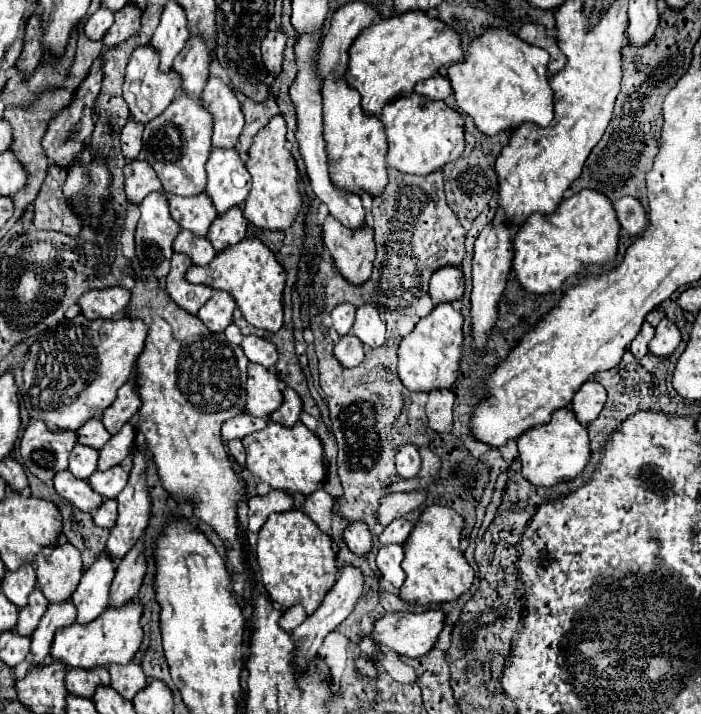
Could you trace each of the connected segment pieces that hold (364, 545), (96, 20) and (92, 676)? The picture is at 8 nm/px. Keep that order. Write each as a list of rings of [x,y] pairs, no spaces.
[[[360,520],[348,522],[344,532],[342,532],[342,538],[344,538],[346,546],[358,556],[366,556],[372,548],[372,534],[370,534],[368,526]]]
[[[100,6],[88,20],[84,26],[84,32],[88,34],[88,38],[92,40],[102,40],[106,30],[114,24],[114,12],[108,10],[106,6]]]
[[[96,666],[90,670],[68,670],[66,672],[66,688],[70,694],[92,698],[98,684],[110,684],[110,674],[106,666]]]

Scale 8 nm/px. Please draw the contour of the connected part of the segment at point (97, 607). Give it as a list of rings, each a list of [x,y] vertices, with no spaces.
[[[102,552],[96,558],[96,562],[82,574],[80,584],[72,594],[72,602],[78,610],[76,622],[80,624],[92,622],[96,616],[104,612],[104,608],[108,606],[108,594],[114,574],[116,574],[116,560],[108,558],[106,552]]]

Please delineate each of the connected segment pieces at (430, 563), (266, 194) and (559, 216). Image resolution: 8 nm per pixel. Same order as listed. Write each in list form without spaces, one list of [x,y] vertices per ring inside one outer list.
[[[428,506],[420,522],[414,526],[412,522],[398,518],[384,528],[380,534],[380,544],[404,544],[404,560],[402,568],[406,572],[406,580],[400,588],[400,598],[408,604],[444,604],[458,600],[464,592],[470,590],[474,580],[474,570],[466,562],[460,550],[460,532],[464,520],[452,508],[446,506]]]
[[[280,114],[274,116],[268,126],[254,136],[254,144],[248,154],[250,160],[246,162],[246,168],[252,174],[252,190],[244,202],[246,220],[256,228],[288,230],[302,210],[302,194],[296,160],[286,148],[286,122]]]
[[[582,190],[566,200],[562,200],[558,212],[544,216],[544,214],[532,214],[526,224],[518,230],[514,238],[514,270],[520,280],[520,284],[534,294],[550,294],[564,286],[564,282],[572,276],[588,274],[590,266],[604,266],[618,256],[618,234],[620,234],[620,222],[616,218],[616,210],[612,202],[596,190]]]

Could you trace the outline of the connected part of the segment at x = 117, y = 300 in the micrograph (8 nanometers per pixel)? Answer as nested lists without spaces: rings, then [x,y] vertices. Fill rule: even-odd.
[[[116,286],[116,288],[104,288],[104,290],[92,290],[84,294],[78,302],[82,308],[82,314],[90,320],[94,318],[110,318],[116,320],[124,316],[124,310],[128,308],[132,298],[132,292],[128,288]]]

